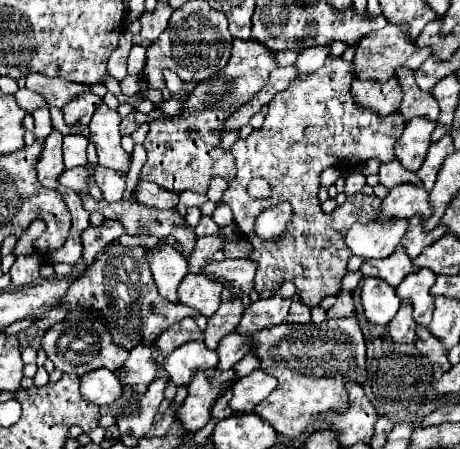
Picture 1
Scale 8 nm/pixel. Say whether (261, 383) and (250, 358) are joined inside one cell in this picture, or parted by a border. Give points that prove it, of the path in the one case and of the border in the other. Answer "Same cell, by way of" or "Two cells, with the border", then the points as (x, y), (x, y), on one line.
Two cells, with the border (235, 380), (239, 380), (240, 378), (247, 376), (250, 372), (252, 372), (252, 370), (258, 369), (260, 367)

